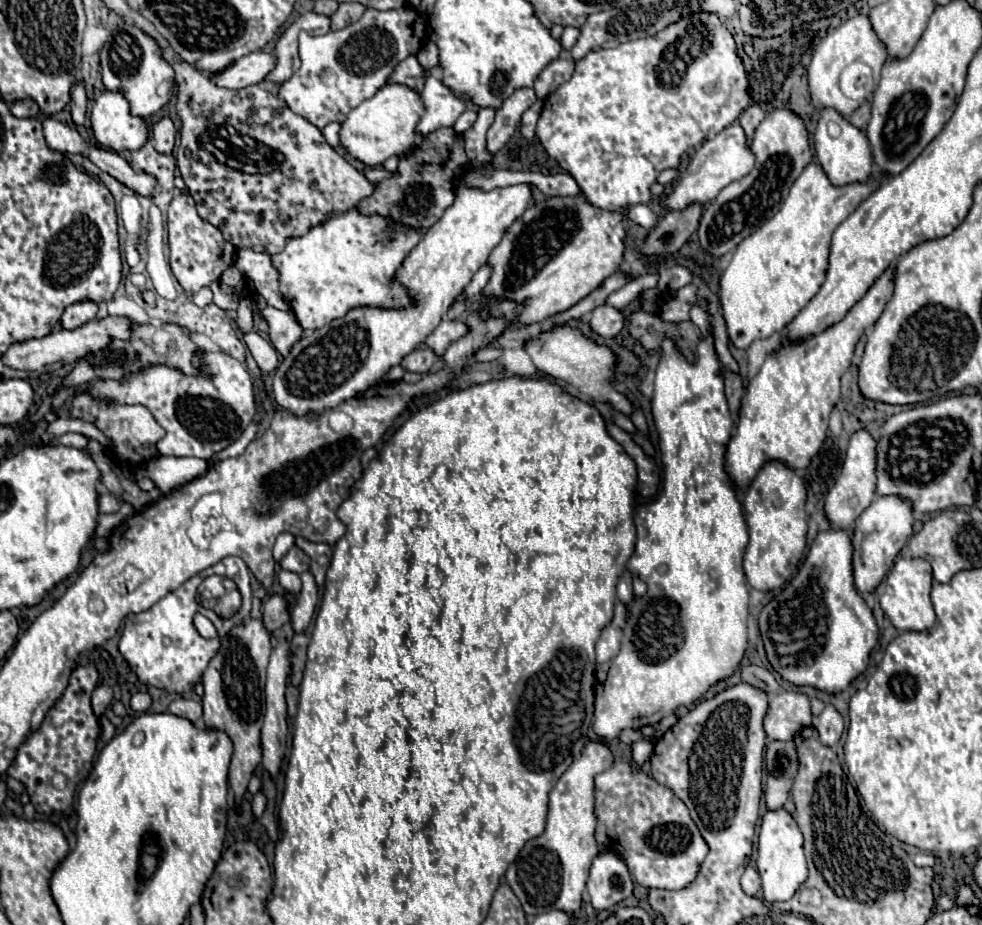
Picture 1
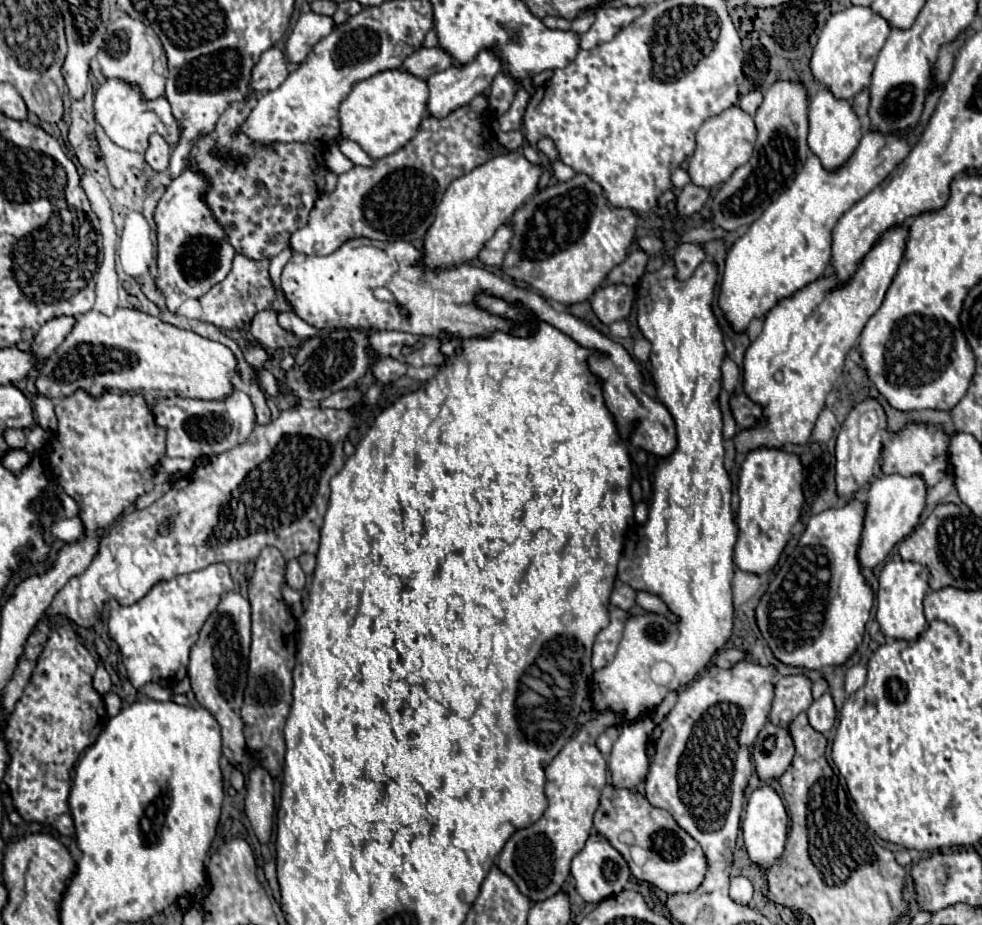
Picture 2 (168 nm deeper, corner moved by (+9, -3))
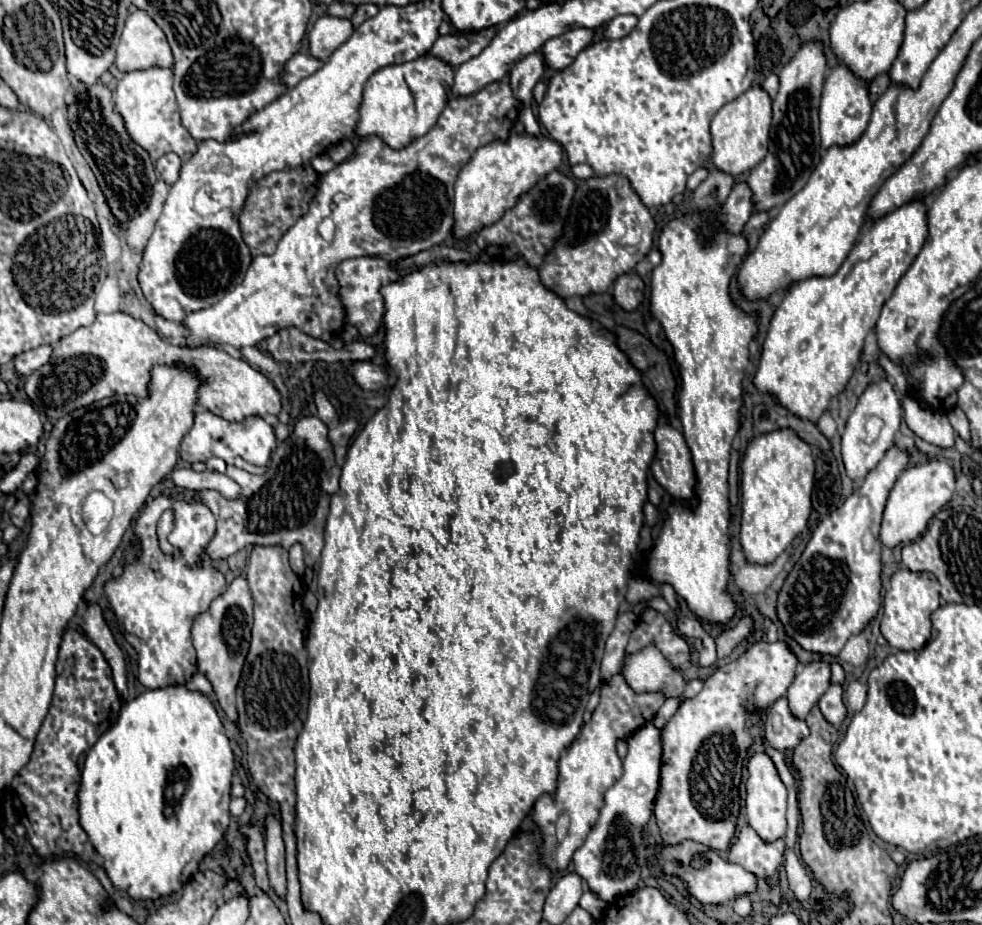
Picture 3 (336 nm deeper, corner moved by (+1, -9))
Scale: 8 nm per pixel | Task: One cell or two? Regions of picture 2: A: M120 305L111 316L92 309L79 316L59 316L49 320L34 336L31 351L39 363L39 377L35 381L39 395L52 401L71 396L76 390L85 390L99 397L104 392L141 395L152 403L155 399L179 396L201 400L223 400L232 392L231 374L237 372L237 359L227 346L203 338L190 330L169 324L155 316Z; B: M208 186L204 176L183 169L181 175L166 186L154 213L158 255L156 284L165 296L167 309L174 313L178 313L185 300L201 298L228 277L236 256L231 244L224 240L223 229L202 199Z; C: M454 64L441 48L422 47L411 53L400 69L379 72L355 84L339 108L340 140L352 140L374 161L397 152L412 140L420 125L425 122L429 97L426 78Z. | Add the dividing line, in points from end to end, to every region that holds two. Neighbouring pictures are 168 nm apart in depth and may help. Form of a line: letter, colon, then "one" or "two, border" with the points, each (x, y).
A: two, border (77, 318), (65, 339), (39, 364)
B: one
C: two, border (399, 69), (403, 69), (425, 80)

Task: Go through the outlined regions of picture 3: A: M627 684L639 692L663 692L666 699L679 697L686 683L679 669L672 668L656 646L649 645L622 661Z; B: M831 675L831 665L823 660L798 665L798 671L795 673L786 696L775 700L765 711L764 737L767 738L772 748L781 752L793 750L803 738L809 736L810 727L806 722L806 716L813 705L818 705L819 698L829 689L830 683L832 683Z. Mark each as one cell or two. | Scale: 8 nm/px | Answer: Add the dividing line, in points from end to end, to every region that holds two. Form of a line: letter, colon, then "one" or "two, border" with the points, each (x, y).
A: one
B: two, border (786, 696), (790, 709), (796, 715), (805, 719)

